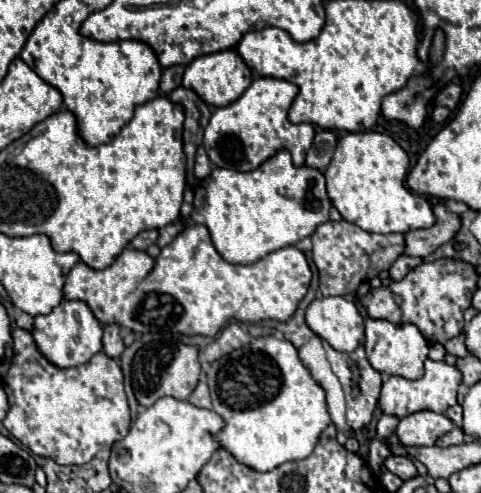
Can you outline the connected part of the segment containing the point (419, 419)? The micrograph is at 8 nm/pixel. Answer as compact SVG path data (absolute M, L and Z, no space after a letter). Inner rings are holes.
M423 410L399 420L397 438L403 446L433 446L453 428L455 424L445 414Z

